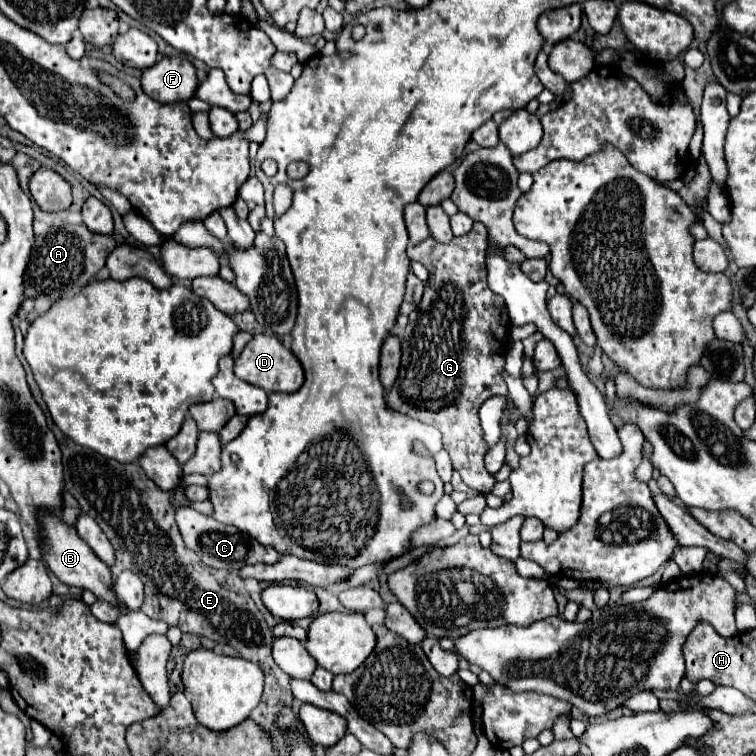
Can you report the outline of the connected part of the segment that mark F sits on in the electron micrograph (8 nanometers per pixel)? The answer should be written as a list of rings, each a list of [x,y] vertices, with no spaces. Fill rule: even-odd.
[[[163,57],[141,75],[143,91],[159,103],[189,101],[197,89],[195,67],[185,57]]]

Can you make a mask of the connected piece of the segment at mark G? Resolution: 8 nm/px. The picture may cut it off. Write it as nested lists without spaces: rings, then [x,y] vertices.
[[[475,223],[473,229],[463,237],[453,237],[451,243],[439,243],[433,237],[427,237],[419,245],[407,249],[409,259],[421,261],[429,271],[429,281],[425,285],[425,295],[419,303],[419,311],[409,315],[409,325],[401,343],[401,369],[393,389],[387,393],[387,405],[393,411],[409,415],[417,421],[435,425],[443,435],[443,449],[449,453],[453,469],[461,473],[461,479],[477,489],[479,493],[489,493],[495,485],[491,473],[485,471],[483,457],[487,445],[483,443],[483,433],[479,425],[479,407],[493,395],[507,395],[507,385],[501,377],[505,365],[505,353],[509,347],[509,315],[503,297],[495,295],[487,287],[487,269],[485,269],[485,251],[487,251],[487,229],[481,223]]]

